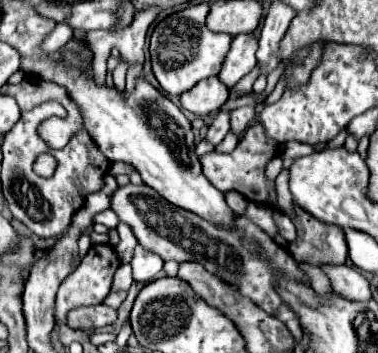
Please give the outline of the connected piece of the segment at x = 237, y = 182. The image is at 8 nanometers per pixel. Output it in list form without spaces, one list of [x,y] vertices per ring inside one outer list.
[[[255,123],[251,125],[245,135],[239,139],[237,147],[231,151],[231,153],[219,153],[219,151],[213,151],[213,153],[207,153],[201,157],[201,165],[203,165],[203,175],[209,179],[209,183],[213,187],[217,187],[219,191],[239,191],[243,197],[247,197],[249,201],[253,203],[259,203],[259,205],[267,205],[267,207],[275,207],[275,209],[281,209],[277,205],[277,193],[275,193],[275,181],[267,179],[265,177],[265,167],[267,163],[277,155],[279,151],[279,145],[269,139],[265,135],[265,129],[261,123]]]

